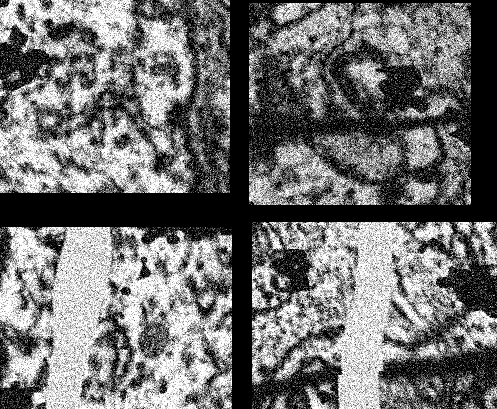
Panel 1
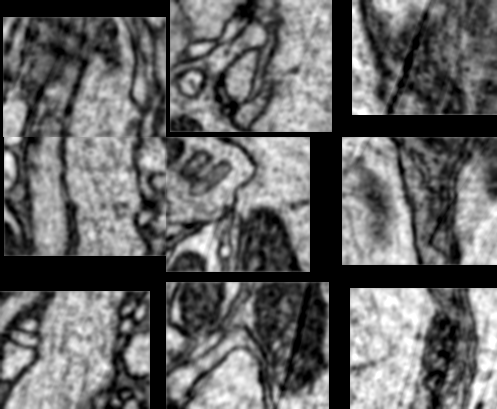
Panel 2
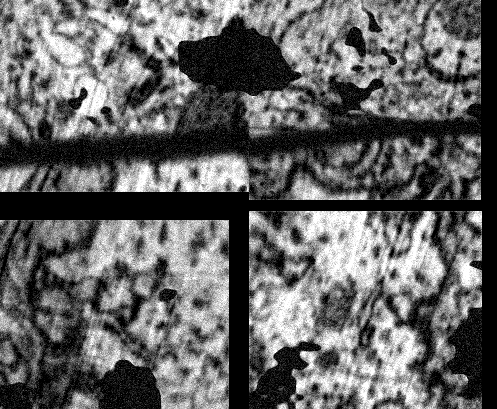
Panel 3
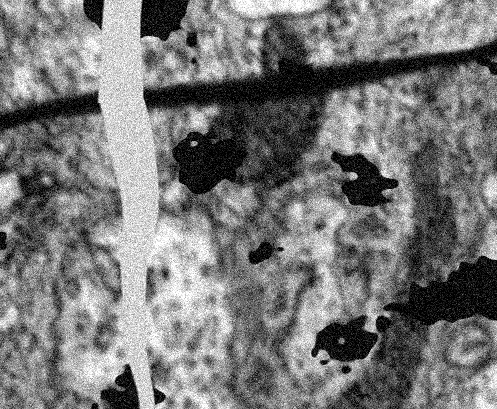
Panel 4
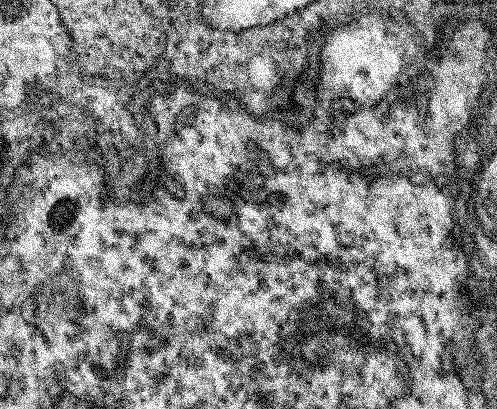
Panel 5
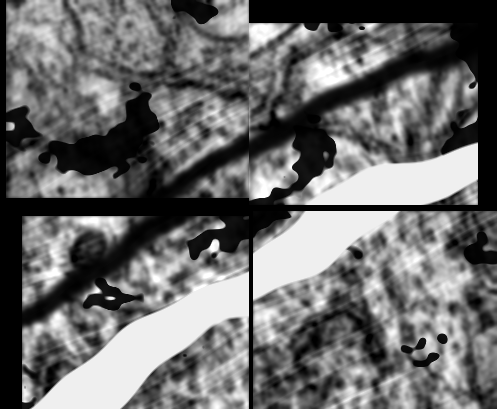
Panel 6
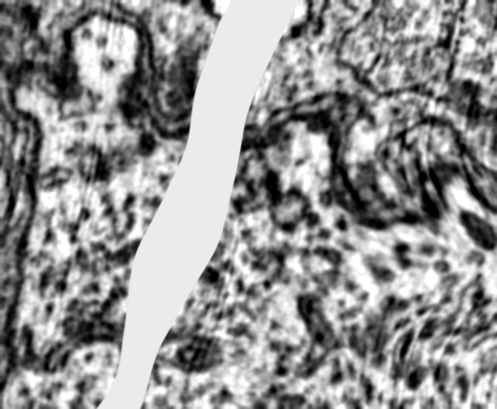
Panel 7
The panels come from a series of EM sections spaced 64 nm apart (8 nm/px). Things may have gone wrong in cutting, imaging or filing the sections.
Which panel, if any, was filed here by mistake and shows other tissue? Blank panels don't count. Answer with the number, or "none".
2

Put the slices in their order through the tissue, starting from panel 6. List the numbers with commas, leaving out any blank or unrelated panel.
6, 5, 7, 1, 3, 4

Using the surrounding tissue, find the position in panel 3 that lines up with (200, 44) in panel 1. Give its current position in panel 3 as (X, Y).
(17, 274)

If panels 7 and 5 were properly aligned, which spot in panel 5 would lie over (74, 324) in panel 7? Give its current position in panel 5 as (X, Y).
(398, 333)

